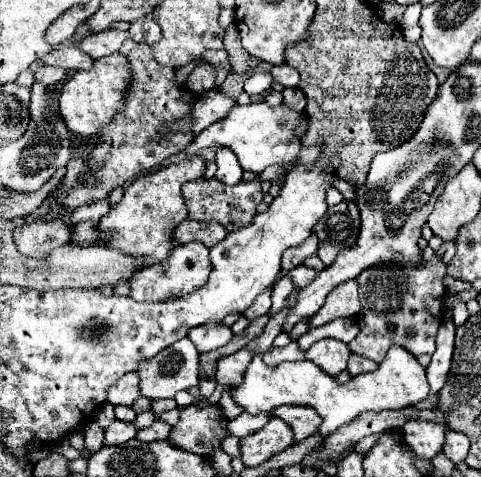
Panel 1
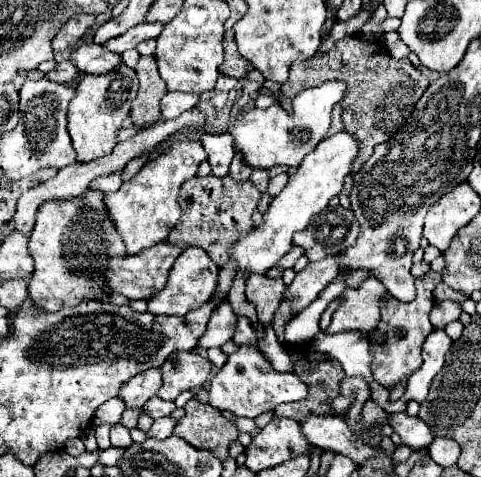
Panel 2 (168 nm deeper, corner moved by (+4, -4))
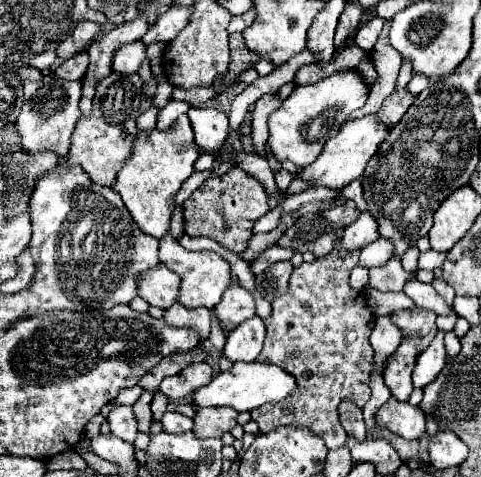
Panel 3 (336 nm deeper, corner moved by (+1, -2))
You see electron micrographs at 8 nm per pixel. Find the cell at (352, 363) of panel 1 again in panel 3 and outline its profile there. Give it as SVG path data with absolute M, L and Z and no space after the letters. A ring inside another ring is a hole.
M343 400L339 404L339 418L341 426L345 428L347 434L355 436L357 440L365 440L365 422L363 422L363 410L355 406L355 402Z

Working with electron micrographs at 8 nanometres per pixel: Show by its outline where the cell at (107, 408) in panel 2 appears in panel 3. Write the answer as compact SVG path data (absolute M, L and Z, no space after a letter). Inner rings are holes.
M133 386L133 388L123 388L119 392L119 396L113 400L117 406L133 406L137 402L137 398L143 394L143 390L139 386Z

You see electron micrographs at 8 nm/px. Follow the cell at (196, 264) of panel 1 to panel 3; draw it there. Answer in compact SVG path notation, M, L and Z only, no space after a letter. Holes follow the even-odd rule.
M167 234L167 238L161 238L159 260L165 262L167 266L171 266L171 270L179 274L179 278L181 278L181 288L179 288L179 298L177 298L177 302L183 304L185 308L199 308L199 306L215 308L215 306L219 304L223 292L227 290L227 286L231 286L229 264L227 264L217 252L209 252L209 250L189 252L189 250L185 250L171 234Z

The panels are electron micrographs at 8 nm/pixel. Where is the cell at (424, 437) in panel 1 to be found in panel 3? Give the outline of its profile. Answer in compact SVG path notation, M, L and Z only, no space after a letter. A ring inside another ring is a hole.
M393 396L377 410L375 420L379 426L407 440L419 440L427 430L425 414L417 406L411 406L409 402L399 402Z

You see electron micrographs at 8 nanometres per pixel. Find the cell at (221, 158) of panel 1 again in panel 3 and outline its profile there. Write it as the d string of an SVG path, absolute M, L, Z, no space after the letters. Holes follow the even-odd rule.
M191 108L187 116L191 120L199 148L205 152L219 152L229 134L227 116L215 108Z

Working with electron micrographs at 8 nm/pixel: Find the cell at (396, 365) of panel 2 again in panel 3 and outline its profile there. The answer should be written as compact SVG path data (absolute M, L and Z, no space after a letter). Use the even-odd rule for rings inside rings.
M411 308L411 310L403 310L403 312L395 312L389 316L391 322L403 332L403 342L401 346L397 348L397 352L387 360L387 366L385 366L385 384L387 388L391 390L391 394L397 398L397 400L409 400L411 392L413 392L413 384L411 384L411 374L413 374L413 368L415 368L415 362L419 358L419 354L431 344L431 340L435 338L437 334L437 326L435 326L435 318L437 314L433 310L423 310L423 308Z

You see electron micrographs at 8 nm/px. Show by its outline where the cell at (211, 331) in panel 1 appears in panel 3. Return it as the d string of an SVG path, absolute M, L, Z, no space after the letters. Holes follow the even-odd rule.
M231 284L225 290L219 306L215 306L215 314L217 314L217 320L221 324L221 330L225 334L229 334L241 322L255 316L255 300L247 290Z

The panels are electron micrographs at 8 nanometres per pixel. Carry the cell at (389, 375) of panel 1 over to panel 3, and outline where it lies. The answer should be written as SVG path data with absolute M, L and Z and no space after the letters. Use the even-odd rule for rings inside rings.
M235 362L231 370L219 372L207 386L195 390L193 402L197 406L231 406L237 412L251 412L267 402L275 404L291 394L295 394L297 382L291 374L273 364L261 362Z

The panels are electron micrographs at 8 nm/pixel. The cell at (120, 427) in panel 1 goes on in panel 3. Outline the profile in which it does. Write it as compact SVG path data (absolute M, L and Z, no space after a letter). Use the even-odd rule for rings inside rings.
M119 406L113 408L107 416L107 422L111 426L111 434L115 434L117 438L123 438L127 442L135 440L137 434L137 422L135 416L131 412L131 406Z

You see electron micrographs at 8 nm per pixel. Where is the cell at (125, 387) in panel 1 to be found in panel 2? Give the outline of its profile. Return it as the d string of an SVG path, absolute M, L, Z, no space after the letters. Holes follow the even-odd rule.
M150 370L136 374L132 380L128 380L124 388L120 388L118 396L126 402L128 408L142 408L148 398L156 396L160 386L162 386L160 370Z

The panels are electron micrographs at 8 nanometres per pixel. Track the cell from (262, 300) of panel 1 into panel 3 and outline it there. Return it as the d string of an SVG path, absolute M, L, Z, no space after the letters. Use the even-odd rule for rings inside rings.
M259 316L249 318L247 322L243 322L241 326L237 326L229 336L227 336L227 344L223 354L231 360L243 360L243 362L255 362L261 348L263 348L263 340L265 340L265 324Z

